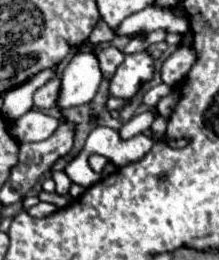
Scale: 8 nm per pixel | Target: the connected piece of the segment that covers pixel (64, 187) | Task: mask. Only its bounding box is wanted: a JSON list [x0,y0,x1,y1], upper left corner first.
[52,172,72,194]

